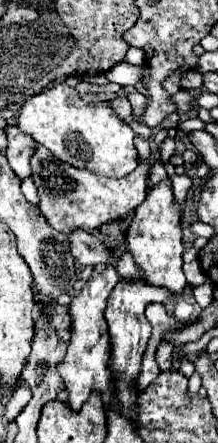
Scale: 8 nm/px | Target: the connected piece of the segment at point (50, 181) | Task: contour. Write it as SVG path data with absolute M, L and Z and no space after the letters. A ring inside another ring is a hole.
M136 135L134 145L140 156L138 168L124 178L115 179L100 178L98 174L92 174L88 170L76 170L74 166L68 166L68 164L60 162L58 158L52 158L52 154L48 154L48 150L44 150L44 146L38 144L38 148L30 160L30 166L32 166L32 180L38 188L38 198L40 198L38 208L44 214L46 222L62 234L70 234L74 230L84 230L84 232L96 236L98 240L106 240L100 234L100 226L110 224L114 220L132 218L134 210L146 198L146 176L150 170L148 142Z

